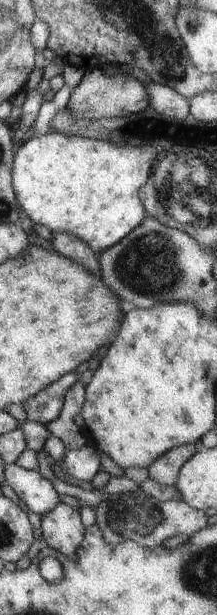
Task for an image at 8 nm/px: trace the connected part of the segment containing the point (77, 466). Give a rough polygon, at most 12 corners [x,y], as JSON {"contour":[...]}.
{"contour":[[88,443],[66,450],[57,465],[73,479],[90,481],[102,467]]}

